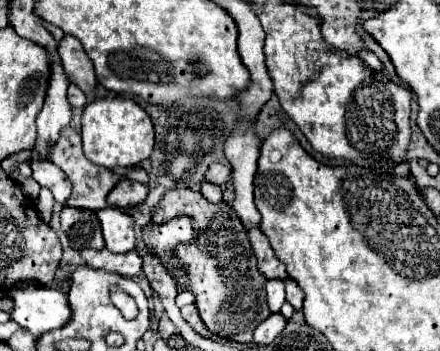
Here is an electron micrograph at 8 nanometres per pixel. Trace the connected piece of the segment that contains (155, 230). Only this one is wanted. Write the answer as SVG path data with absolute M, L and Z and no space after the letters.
M173 217L167 223L153 223L149 221L143 227L143 241L155 257L159 257L163 269L169 273L169 277L175 281L177 291L183 289L183 265L179 265L179 257L175 257L175 249L179 243L191 243L195 239L193 221L189 217Z

